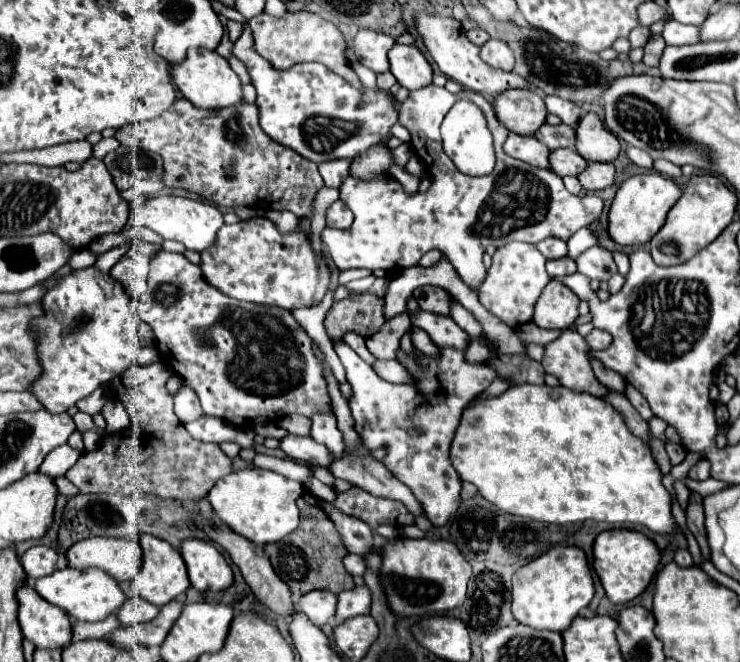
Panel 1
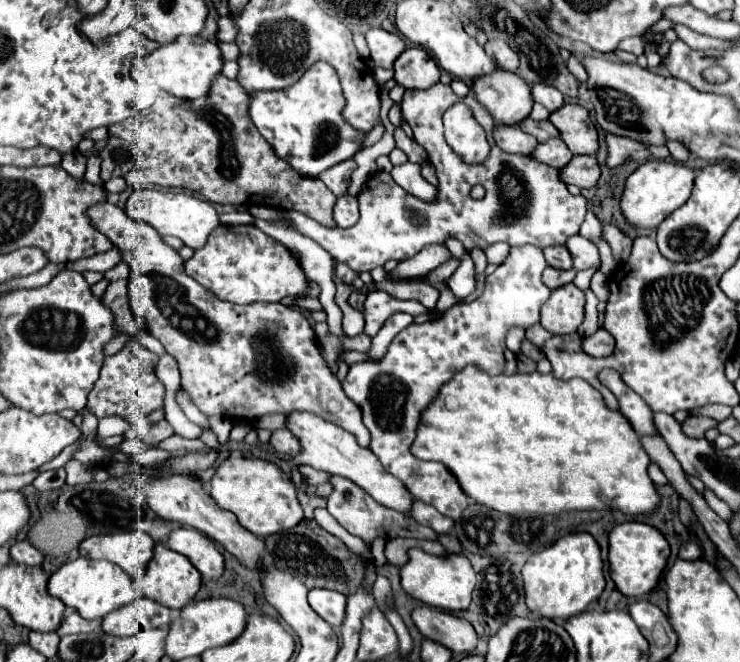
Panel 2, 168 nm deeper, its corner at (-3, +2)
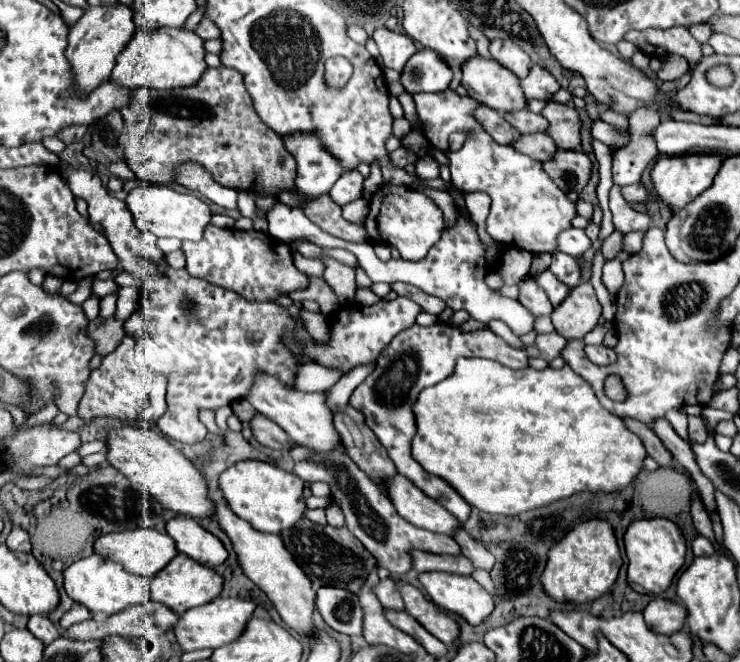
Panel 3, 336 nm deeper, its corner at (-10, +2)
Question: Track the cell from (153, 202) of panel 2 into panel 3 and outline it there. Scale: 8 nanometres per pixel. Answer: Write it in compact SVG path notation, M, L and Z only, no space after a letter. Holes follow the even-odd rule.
M144 185L130 191L126 197L128 209L134 215L134 223L140 231L154 233L156 237L178 237L182 241L200 241L204 229L212 221L212 211L208 203L190 193L178 193L164 185Z

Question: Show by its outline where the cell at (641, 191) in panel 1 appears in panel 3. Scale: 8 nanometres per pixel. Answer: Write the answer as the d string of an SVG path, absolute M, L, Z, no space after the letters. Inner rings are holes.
M698 153L698 155L684 155L684 157L660 157L654 163L652 173L650 173L654 193L658 201L668 205L672 211L682 209L684 205L688 205L692 199L696 199L702 191L706 191L712 185L712 179L718 173L720 165L722 165L722 157L714 153L712 155Z

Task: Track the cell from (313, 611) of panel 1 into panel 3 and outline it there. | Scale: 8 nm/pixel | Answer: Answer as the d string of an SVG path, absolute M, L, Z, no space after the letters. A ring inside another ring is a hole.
M320 587L316 609L338 633L346 633L350 637L362 635L362 609L354 593L348 593L346 589Z

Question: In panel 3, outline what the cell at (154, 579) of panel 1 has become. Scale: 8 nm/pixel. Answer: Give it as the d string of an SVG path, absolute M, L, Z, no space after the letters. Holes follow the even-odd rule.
M178 553L152 581L150 581L150 591L152 591L152 599L160 601L164 605L168 605L174 613L182 615L184 611L192 609L192 607L200 607L206 605L208 601L212 601L214 597L220 595L222 591L222 577L218 573L214 573L210 567L204 567L200 563L196 563L194 559L190 559L184 553Z

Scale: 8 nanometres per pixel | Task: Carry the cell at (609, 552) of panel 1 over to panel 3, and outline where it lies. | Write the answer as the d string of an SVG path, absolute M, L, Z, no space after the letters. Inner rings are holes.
M640 519L634 521L624 533L624 547L628 557L628 585L638 593L660 595L664 593L676 571L684 565L686 543L676 523L668 519Z

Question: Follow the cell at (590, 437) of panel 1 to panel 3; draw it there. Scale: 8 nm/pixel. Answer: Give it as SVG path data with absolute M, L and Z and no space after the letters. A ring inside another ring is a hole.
M458 359L456 369L450 377L446 377L444 381L424 389L418 395L418 401L414 403L414 417L418 417L416 421L416 437L412 441L412 457L428 471L434 473L442 479L446 479L448 483L452 483L452 487L472 505L478 507L480 511L486 513L494 513L494 515L520 515L524 511L532 511L544 505L550 505L554 501L560 499L568 499L576 493L582 491L592 491L592 493L616 493L622 491L624 487L628 487L632 481L636 481L638 473L644 467L644 459L648 457L644 443L640 441L640 437L636 437L620 417L616 417L614 413L608 413L600 403L598 397L592 389L592 385L588 381L584 381L580 375L576 375L568 365L564 365L562 369L552 369L546 367L542 371L536 371L532 367L526 369L508 369L496 361L490 359Z

